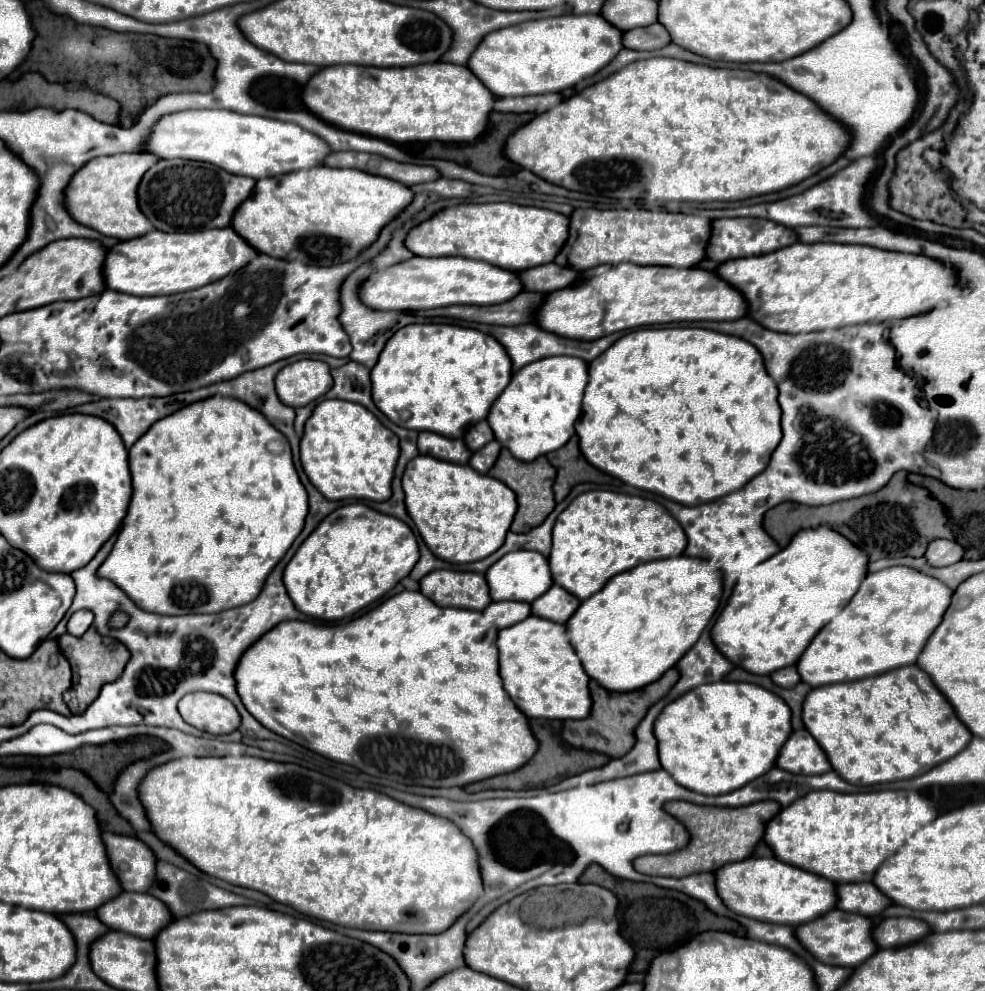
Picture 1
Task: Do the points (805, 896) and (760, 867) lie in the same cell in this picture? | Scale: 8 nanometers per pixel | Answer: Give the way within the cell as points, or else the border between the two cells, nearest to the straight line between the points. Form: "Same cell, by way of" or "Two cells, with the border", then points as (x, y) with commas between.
Same cell, by way of (803, 893), (783, 895), (772, 880)

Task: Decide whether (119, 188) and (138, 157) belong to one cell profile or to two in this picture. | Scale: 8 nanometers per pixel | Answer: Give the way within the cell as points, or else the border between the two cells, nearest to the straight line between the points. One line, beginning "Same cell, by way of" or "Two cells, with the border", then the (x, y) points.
Same cell, by way of (119, 187)

